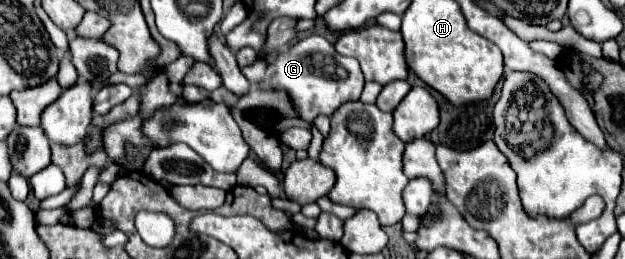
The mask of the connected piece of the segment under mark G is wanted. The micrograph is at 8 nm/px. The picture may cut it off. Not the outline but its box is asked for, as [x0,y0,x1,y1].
[261,36,363,122]

